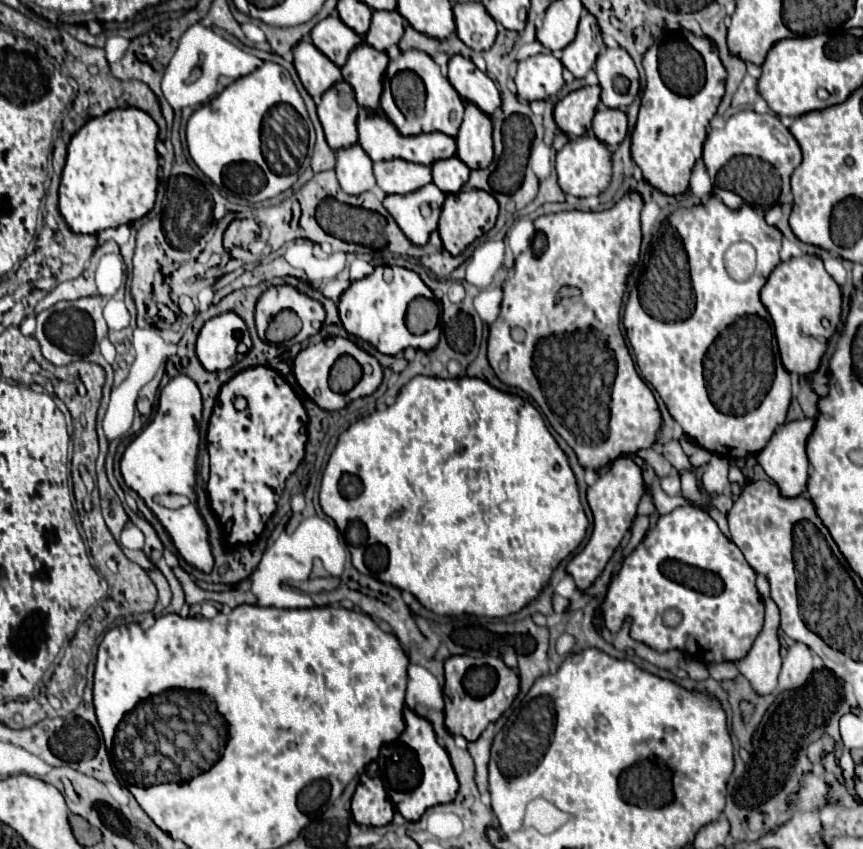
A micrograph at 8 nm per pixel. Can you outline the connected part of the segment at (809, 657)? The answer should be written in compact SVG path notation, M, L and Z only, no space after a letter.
M793 644L783 658L783 668L779 674L779 690L801 688L813 674L813 654L805 644Z

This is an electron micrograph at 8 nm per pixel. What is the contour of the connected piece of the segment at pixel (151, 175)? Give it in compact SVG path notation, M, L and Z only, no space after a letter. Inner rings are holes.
M115 108L103 116L89 118L77 134L71 138L67 146L67 162L63 168L63 180L59 188L59 208L61 216L69 224L69 228L77 234L97 234L105 228L115 228L121 224L129 224L141 216L145 216L157 196L157 168L159 154L155 150L157 142L157 124L139 108Z

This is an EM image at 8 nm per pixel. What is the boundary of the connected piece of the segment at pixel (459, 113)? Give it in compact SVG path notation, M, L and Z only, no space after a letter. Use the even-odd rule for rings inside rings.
M407 50L407 52L401 52L401 56L397 60L391 60L389 66L387 66L387 78L393 78L397 72L401 70L411 70L415 74L419 74L419 78L423 80L425 88L427 88L427 104L425 104L425 114L423 114L423 120L421 120L421 126L399 126L401 130L405 130L403 134L405 136L417 136L417 134L429 134L429 132L443 132L451 138L457 136L459 132L459 126L461 126L461 120L463 120L463 100L461 96L455 92L455 88L449 84L449 80L441 74L439 66L433 62L433 58L425 52L419 52L419 50Z

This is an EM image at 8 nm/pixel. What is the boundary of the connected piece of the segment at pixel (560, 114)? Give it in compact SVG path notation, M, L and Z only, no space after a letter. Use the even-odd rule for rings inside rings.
M585 86L567 94L555 106L555 124L559 130L563 130L567 136L583 136L591 128L591 120L601 100L599 96L599 86Z

